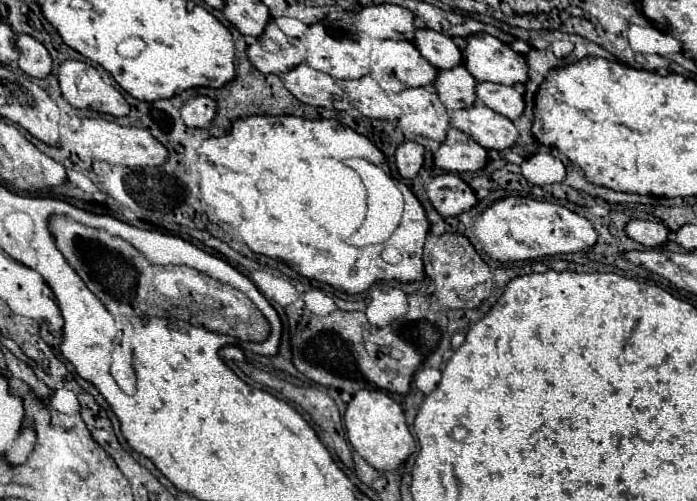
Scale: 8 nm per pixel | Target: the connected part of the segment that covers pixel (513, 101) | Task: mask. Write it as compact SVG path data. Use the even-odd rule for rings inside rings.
M477 83L475 89L477 99L481 99L487 107L493 111L517 119L525 111L525 101L523 97L515 91L515 87L509 85L493 85L493 83Z

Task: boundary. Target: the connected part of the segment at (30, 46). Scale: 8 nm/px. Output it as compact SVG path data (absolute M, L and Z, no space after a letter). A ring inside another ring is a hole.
M19 35L17 37L17 47L21 51L19 67L27 75L31 75L31 77L47 77L51 73L53 61L51 61L51 55L45 49L45 45L41 45L31 35Z

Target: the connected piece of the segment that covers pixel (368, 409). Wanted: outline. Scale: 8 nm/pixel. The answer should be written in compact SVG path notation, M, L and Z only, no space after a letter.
M359 389L345 409L345 429L351 447L377 471L395 469L415 447L401 405L381 389Z

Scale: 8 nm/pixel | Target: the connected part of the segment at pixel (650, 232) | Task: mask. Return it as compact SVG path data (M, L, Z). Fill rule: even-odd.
M635 219L627 225L627 235L631 239L635 239L637 243L649 247L649 249L657 249L663 247L669 239L669 229L659 223L659 221L645 221L645 219Z

